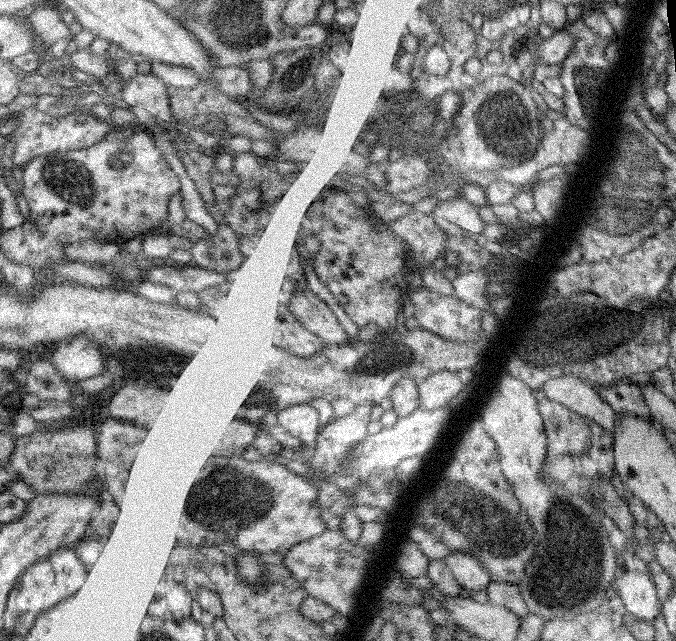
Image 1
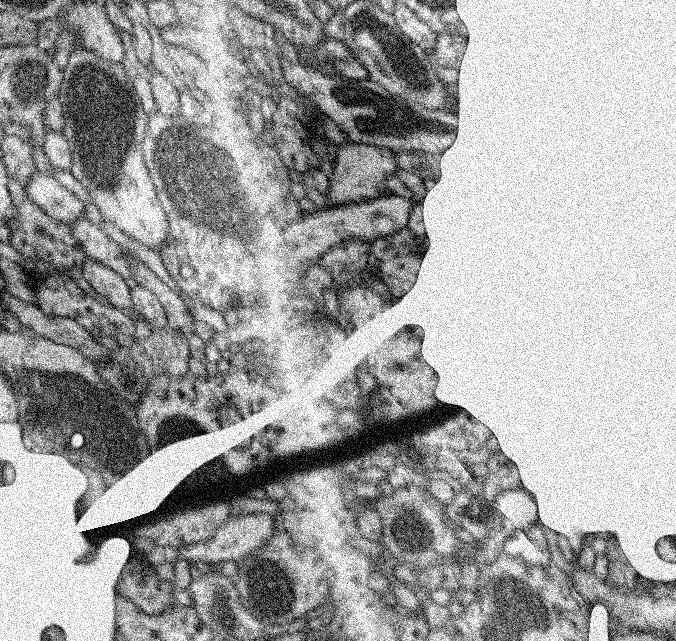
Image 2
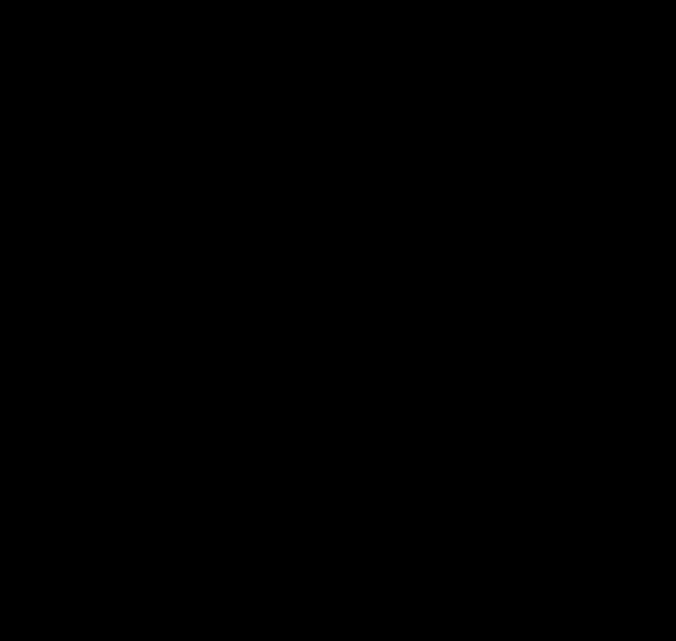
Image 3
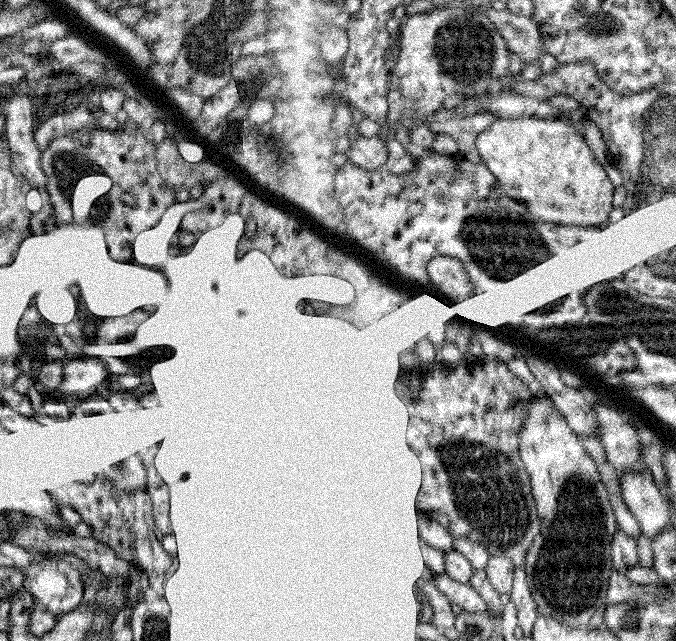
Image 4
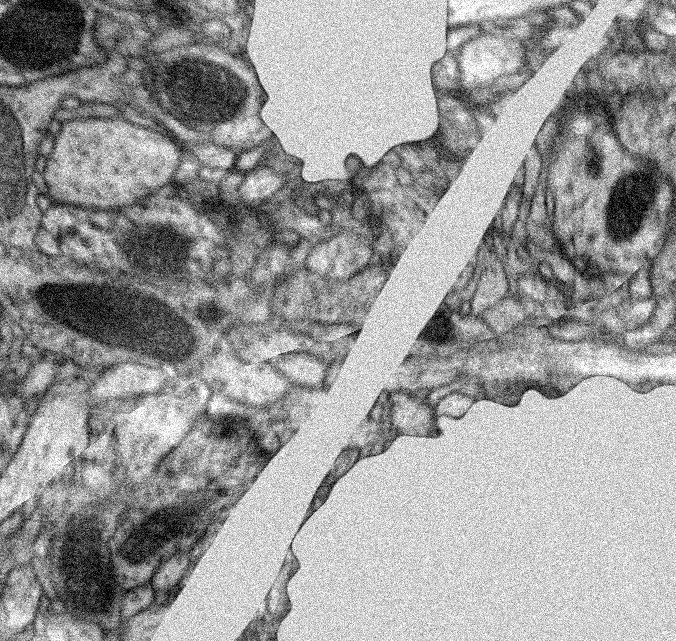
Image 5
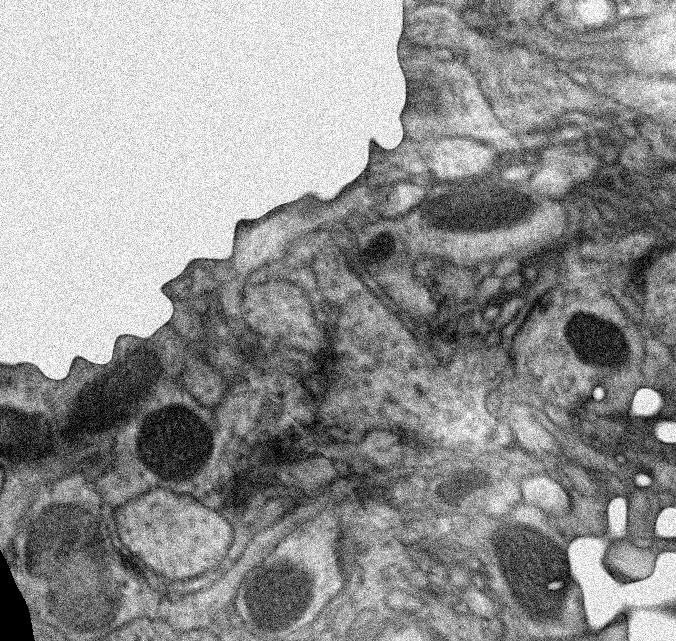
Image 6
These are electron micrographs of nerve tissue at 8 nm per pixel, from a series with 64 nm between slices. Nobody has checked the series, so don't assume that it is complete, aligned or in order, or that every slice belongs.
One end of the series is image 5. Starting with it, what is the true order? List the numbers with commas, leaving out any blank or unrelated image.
5, 1, 6, 4, 2

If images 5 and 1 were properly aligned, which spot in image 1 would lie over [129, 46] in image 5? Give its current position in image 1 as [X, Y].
[546, 99]

